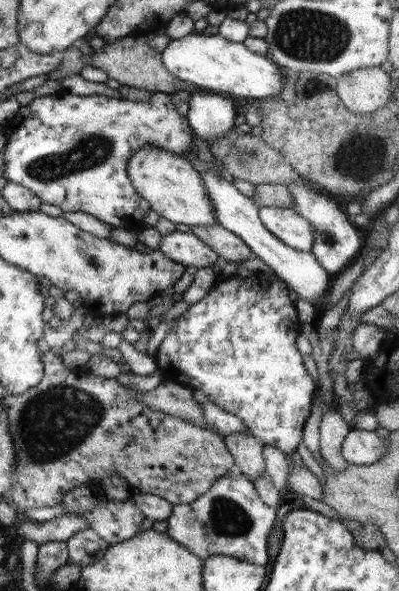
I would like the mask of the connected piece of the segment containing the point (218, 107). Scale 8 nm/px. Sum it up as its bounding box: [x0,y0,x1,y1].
[186,92,237,146]

